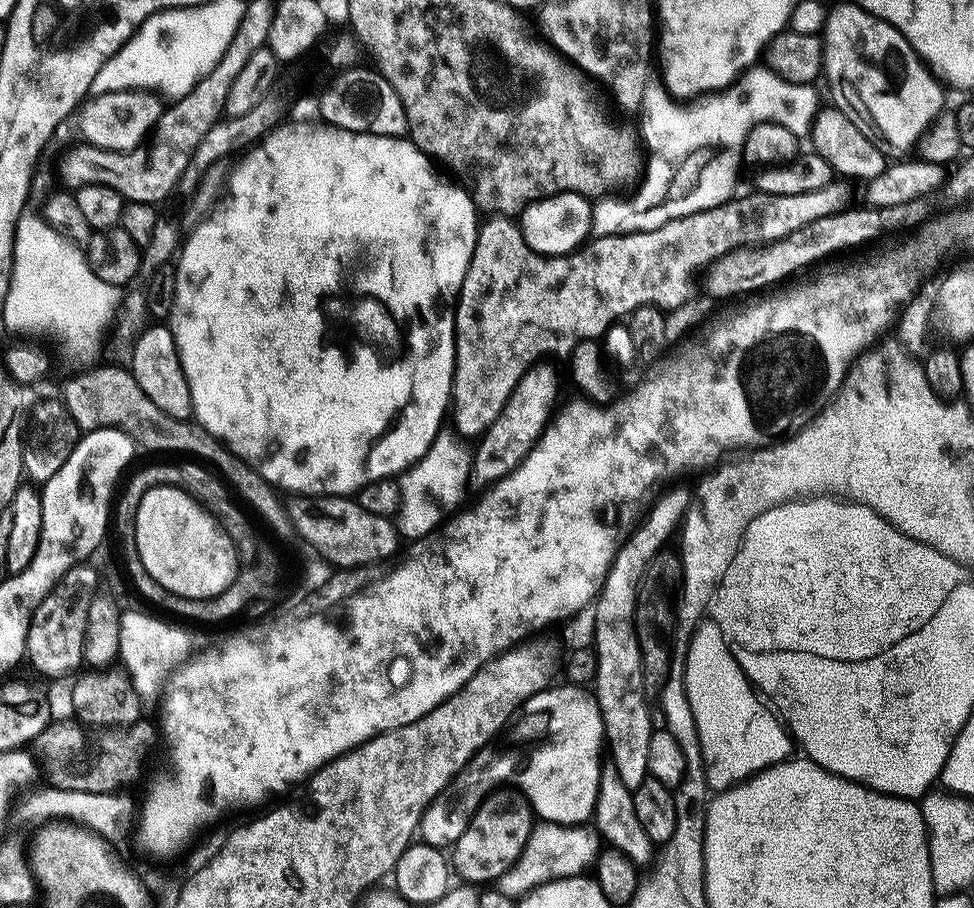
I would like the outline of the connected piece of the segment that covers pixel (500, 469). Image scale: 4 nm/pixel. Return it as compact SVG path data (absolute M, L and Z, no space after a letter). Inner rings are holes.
M544 364L533 365L514 386L509 400L493 424L479 437L478 445L471 453L472 468L468 471L471 487L487 490L506 478L530 454L536 441L544 435L553 419L552 407L560 386L556 376Z

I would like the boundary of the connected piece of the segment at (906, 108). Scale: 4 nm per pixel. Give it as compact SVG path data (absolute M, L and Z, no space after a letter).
M855 2L833 7L822 33L823 79L832 91L831 103L888 158L904 158L924 139L929 128L945 111L945 85L917 56L890 22L867 12Z

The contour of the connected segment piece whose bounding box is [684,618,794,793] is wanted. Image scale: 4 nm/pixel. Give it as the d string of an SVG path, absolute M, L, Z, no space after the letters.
M711 618L700 620L689 638L684 682L701 744L706 782L713 793L725 792L793 755L794 741L787 728L752 687L729 650L722 630Z

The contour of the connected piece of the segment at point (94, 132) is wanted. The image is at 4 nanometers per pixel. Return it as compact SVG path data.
M129 90L111 92L95 97L79 109L80 132L87 143L96 148L105 148L107 152L129 152L141 147L155 128L158 118L164 113L165 105L160 104L161 97L151 90Z

